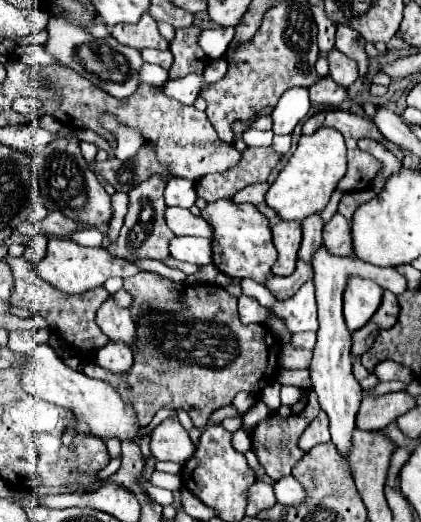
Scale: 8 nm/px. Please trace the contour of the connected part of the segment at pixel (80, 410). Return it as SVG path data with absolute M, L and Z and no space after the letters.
M41 344L41 348L37 348L37 354L33 354L27 364L19 366L19 370L21 370L21 384L27 392L73 412L75 420L63 432L63 438L61 438L63 444L71 444L73 436L79 432L97 436L101 440L109 440L109 438L117 438L119 442L139 440L141 426L137 422L135 408L127 400L123 400L115 392L115 388L109 386L107 382L87 378L83 372L77 372L65 366L59 354L49 344Z

